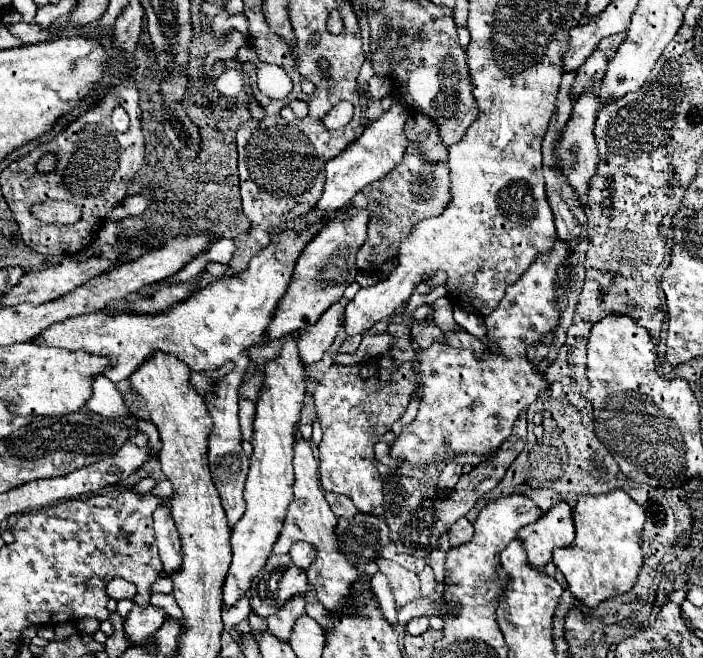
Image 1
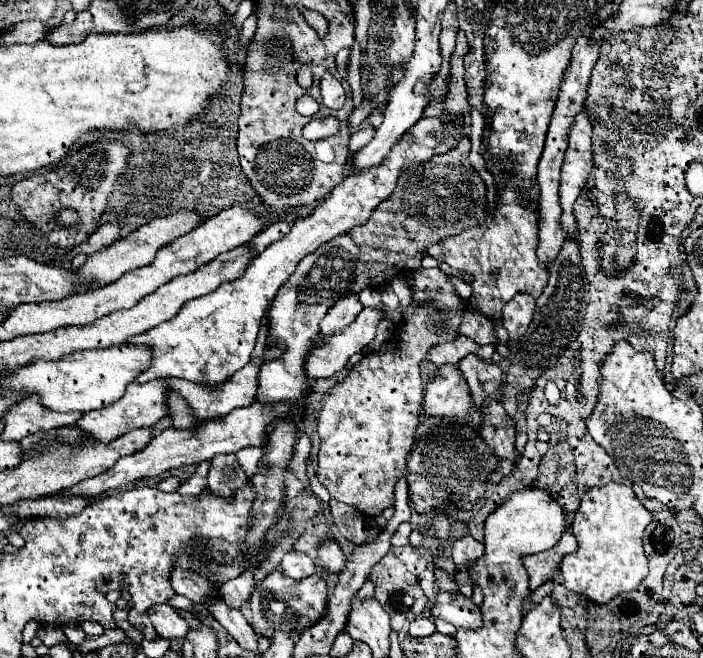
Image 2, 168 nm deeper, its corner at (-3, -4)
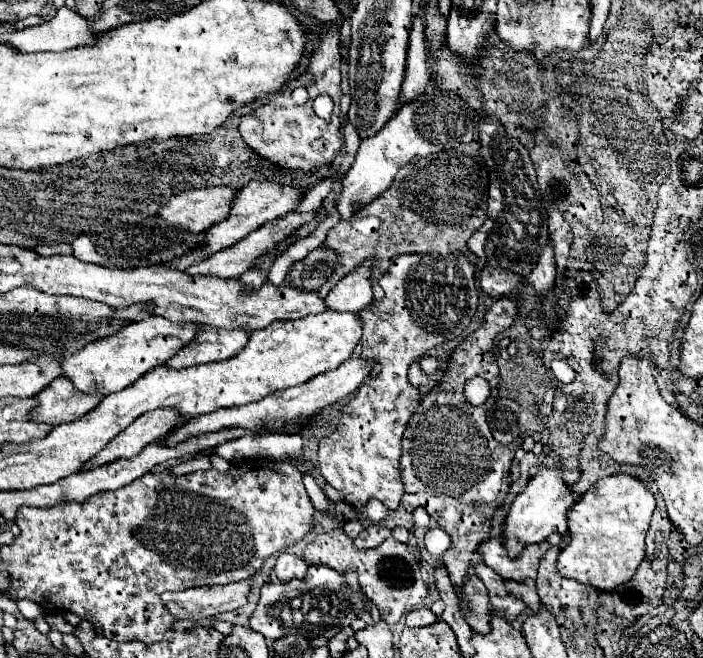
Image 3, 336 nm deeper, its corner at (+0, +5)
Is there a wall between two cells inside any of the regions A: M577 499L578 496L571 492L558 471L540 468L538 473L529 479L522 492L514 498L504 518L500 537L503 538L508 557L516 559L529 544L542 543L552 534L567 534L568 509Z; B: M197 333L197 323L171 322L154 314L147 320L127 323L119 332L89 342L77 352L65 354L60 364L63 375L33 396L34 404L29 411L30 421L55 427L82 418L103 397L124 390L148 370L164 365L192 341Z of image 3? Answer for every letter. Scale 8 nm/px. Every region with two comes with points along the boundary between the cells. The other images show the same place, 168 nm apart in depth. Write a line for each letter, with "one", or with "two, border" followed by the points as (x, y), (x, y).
A: one
B: two, border (62, 376), (77, 390), (86, 394), (97, 394), (102, 397)

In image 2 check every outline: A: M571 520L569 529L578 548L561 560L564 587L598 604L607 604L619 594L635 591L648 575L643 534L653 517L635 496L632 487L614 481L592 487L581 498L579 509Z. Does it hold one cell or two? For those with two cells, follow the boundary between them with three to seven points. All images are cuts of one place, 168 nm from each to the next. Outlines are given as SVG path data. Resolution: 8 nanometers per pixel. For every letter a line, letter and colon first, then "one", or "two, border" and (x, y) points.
A: one

